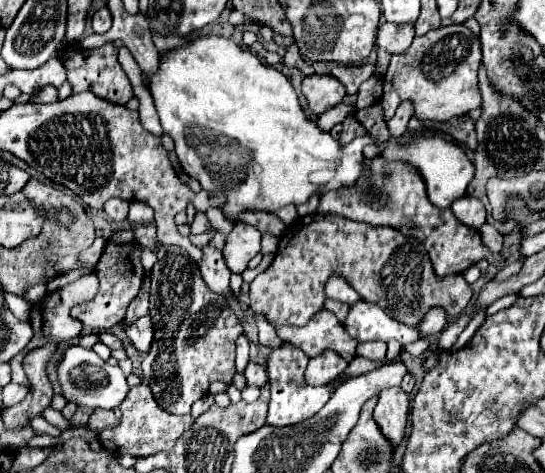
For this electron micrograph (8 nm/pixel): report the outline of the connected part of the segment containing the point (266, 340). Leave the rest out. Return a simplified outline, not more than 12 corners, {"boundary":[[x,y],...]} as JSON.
{"boundary":[[255,317],[259,343],[267,349],[277,349],[283,341],[275,329],[263,319]]}

